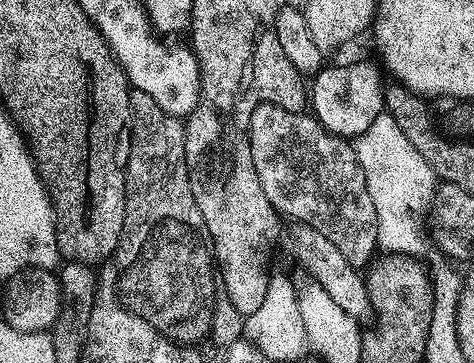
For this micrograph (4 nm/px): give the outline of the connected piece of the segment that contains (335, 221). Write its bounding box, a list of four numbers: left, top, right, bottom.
[251,103,379,268]

